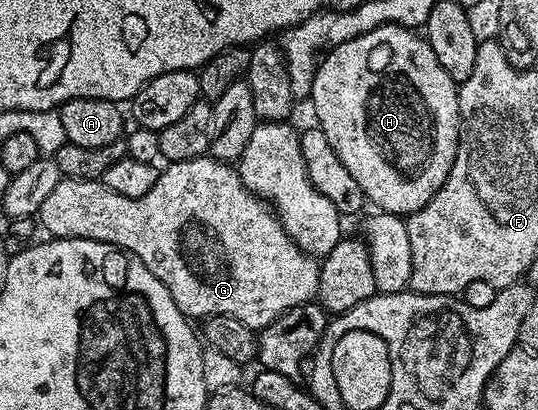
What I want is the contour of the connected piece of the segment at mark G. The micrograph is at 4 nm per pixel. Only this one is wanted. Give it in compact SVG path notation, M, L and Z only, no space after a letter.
M206 155L164 167L158 172L155 187L139 199L115 195L100 181L64 178L47 195L36 220L50 238L95 239L132 253L168 287L179 311L190 319L231 315L249 329L260 331L289 309L310 304L316 298L320 264L290 239L276 213L241 182L232 164Z

